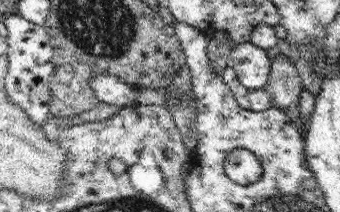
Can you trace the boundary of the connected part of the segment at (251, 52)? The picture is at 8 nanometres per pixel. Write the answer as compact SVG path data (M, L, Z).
M251 42L234 45L231 65L239 81L248 88L261 89L267 83L271 71L271 61L267 51Z

